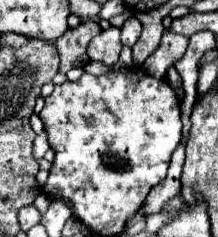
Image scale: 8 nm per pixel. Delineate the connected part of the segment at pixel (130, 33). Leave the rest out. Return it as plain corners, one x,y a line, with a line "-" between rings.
136,17
126,19
124,25
122,25
122,45
132,47
138,41
140,33
142,33
142,23

